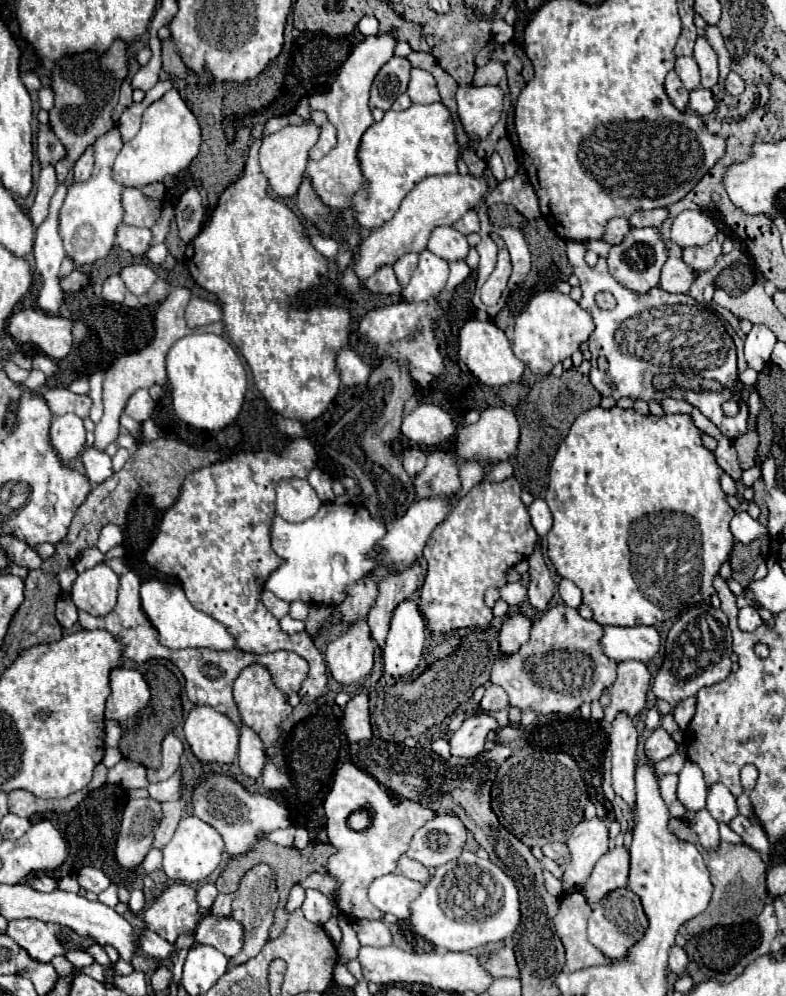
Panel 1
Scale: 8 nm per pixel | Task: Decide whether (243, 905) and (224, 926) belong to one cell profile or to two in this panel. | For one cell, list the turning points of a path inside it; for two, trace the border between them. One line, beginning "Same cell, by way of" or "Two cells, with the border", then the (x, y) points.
Two cells, with the border (229, 960), (236, 958), (236, 955), (239, 955), (240, 951), (243, 951), (244, 948), (243, 923), (240, 923), (240, 920), (237, 920), (231, 914)

